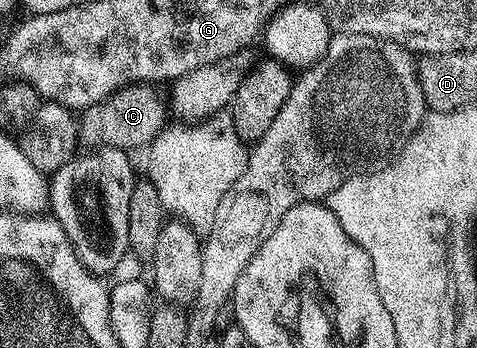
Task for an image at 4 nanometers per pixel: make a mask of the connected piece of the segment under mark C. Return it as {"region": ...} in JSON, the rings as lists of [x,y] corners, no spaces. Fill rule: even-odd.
{"region":[[[132,85],[122,87],[109,97],[84,107],[77,119],[79,143],[87,149],[113,148],[125,152],[134,152],[134,147],[146,149],[152,146],[155,138],[163,131],[169,113],[165,108],[165,99],[158,95],[151,85]]]}

